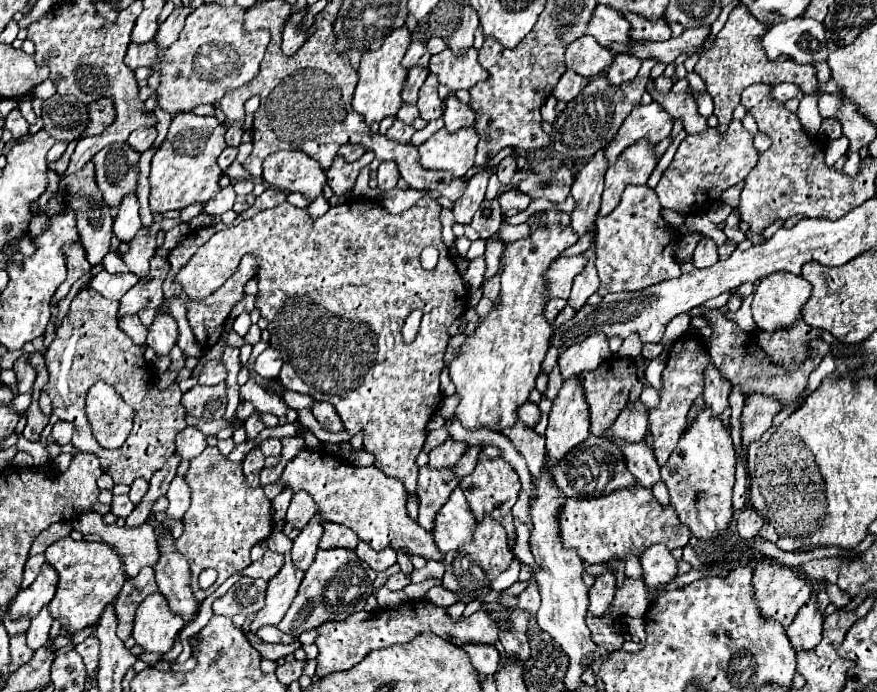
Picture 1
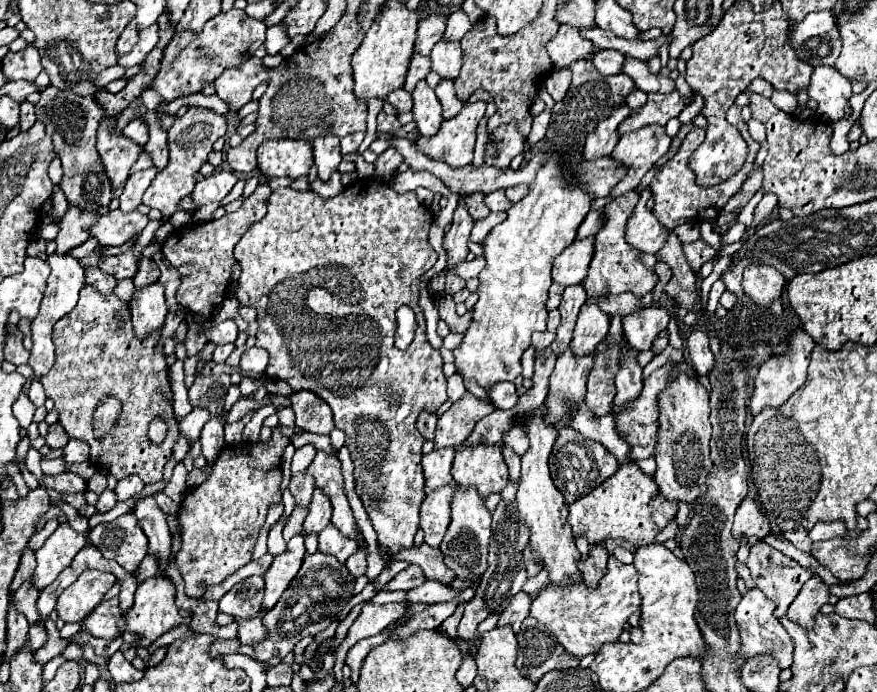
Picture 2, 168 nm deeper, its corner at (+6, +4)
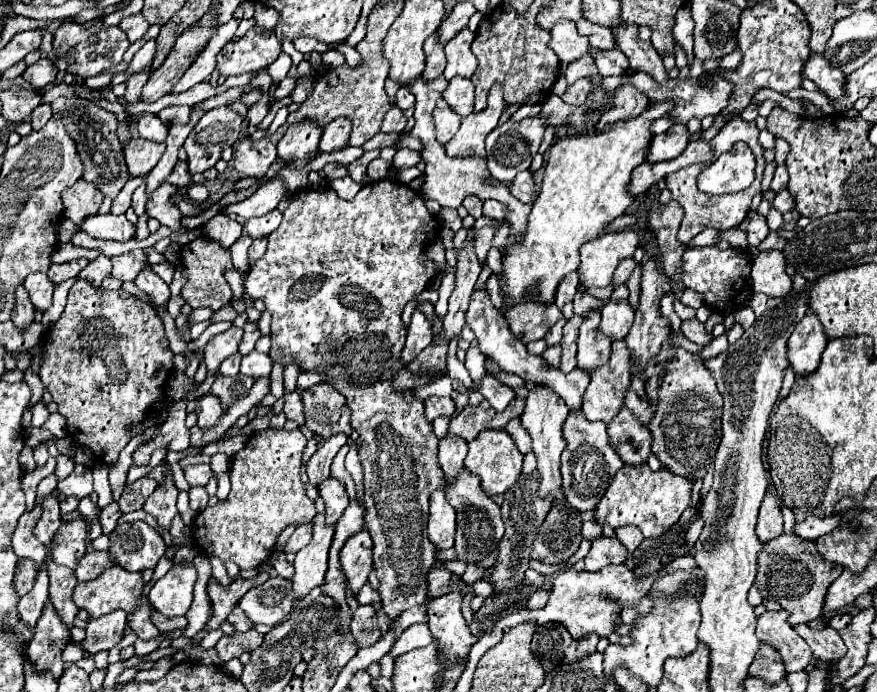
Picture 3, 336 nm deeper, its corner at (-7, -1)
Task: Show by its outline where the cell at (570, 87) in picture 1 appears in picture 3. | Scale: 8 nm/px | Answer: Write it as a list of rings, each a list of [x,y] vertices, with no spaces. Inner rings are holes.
[[[578,79],[574,85],[570,85],[564,93],[564,103],[568,105],[582,105],[586,101],[586,95],[590,93],[592,83],[588,79]]]

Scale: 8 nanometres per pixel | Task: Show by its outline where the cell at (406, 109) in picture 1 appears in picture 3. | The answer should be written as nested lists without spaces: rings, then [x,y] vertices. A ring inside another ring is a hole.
[[[400,87],[400,91],[396,93],[396,105],[398,105],[400,109],[408,109],[408,107],[414,107],[414,103],[416,103],[416,99],[414,99],[414,95],[408,91],[408,87]]]

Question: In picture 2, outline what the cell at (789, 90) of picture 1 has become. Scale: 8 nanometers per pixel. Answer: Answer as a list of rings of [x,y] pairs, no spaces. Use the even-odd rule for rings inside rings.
[[[757,78],[753,80],[753,82],[751,82],[751,84],[746,88],[744,92],[745,93],[755,92],[766,98],[770,98],[772,92],[772,86],[766,80],[763,80],[762,78]]]

